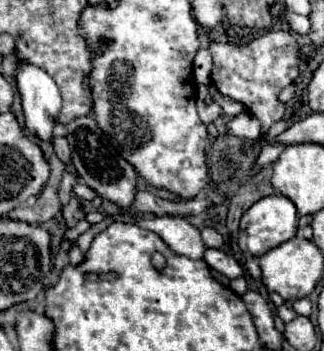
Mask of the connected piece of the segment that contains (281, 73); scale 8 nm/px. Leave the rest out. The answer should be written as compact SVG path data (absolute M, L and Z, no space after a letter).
M272 30L246 46L212 42L210 54L214 60L212 82L216 84L220 94L244 102L248 110L258 116L258 120L262 122L262 134L266 134L274 122L286 116L286 104L278 102L278 92L292 84L298 76L298 52L292 32Z

